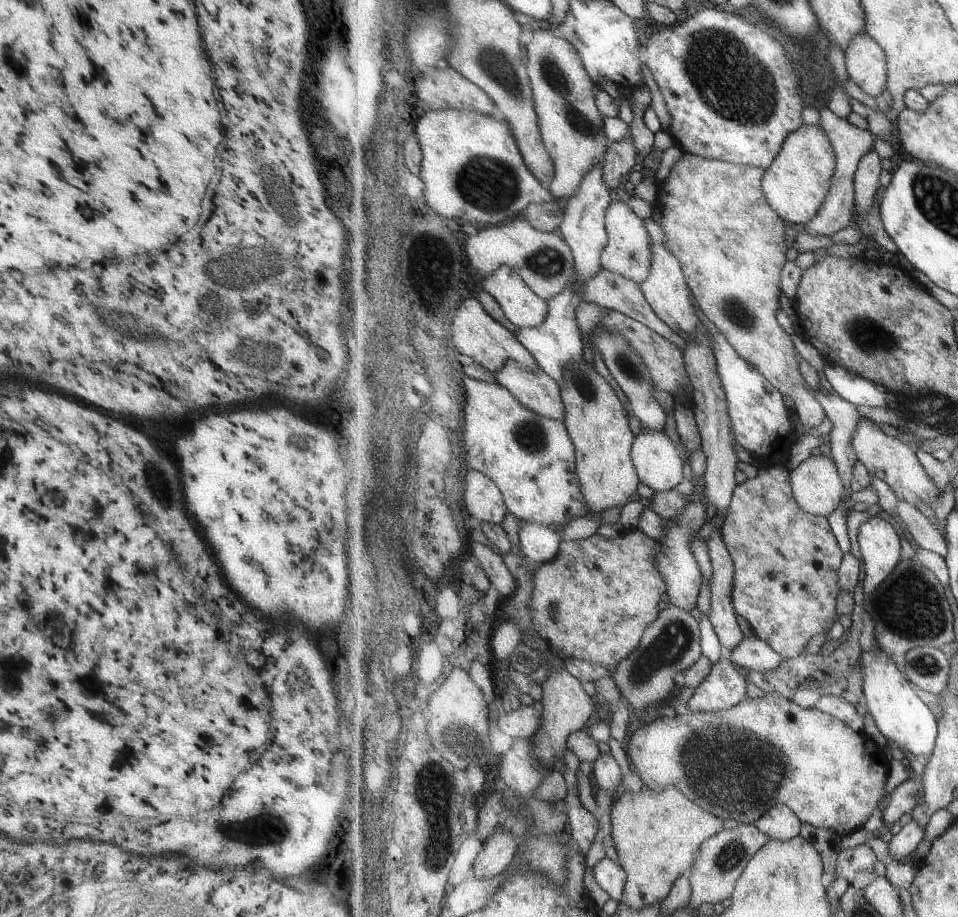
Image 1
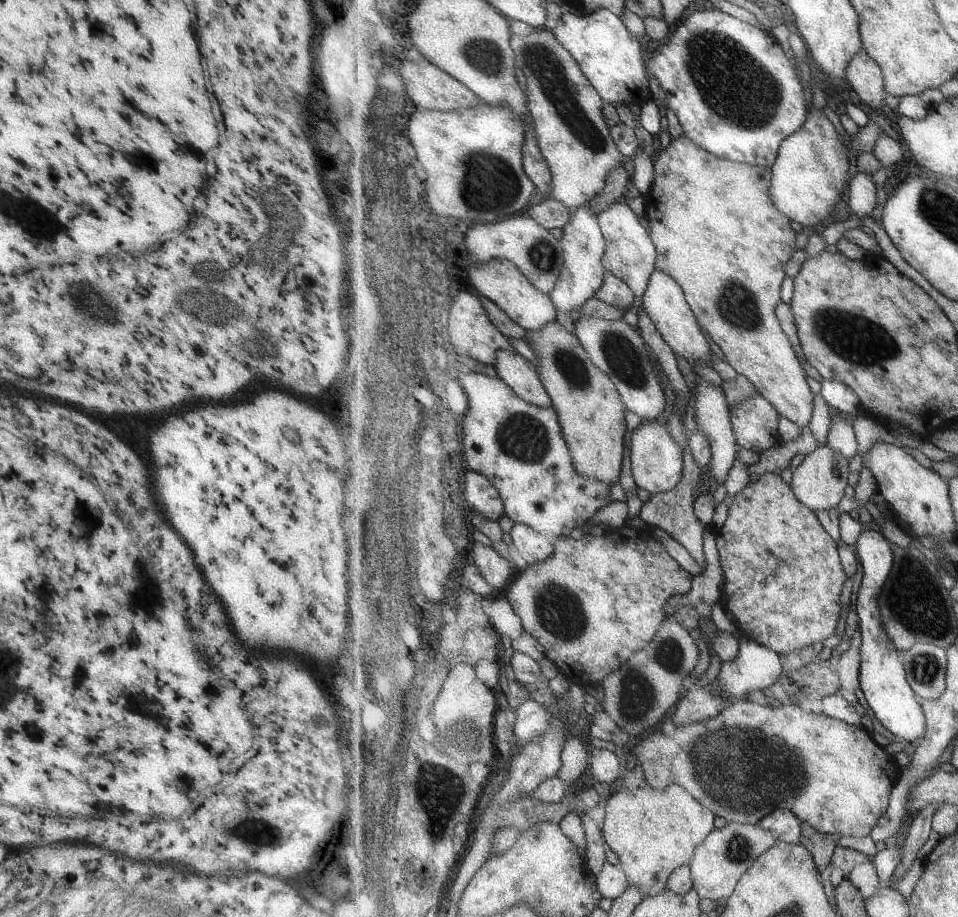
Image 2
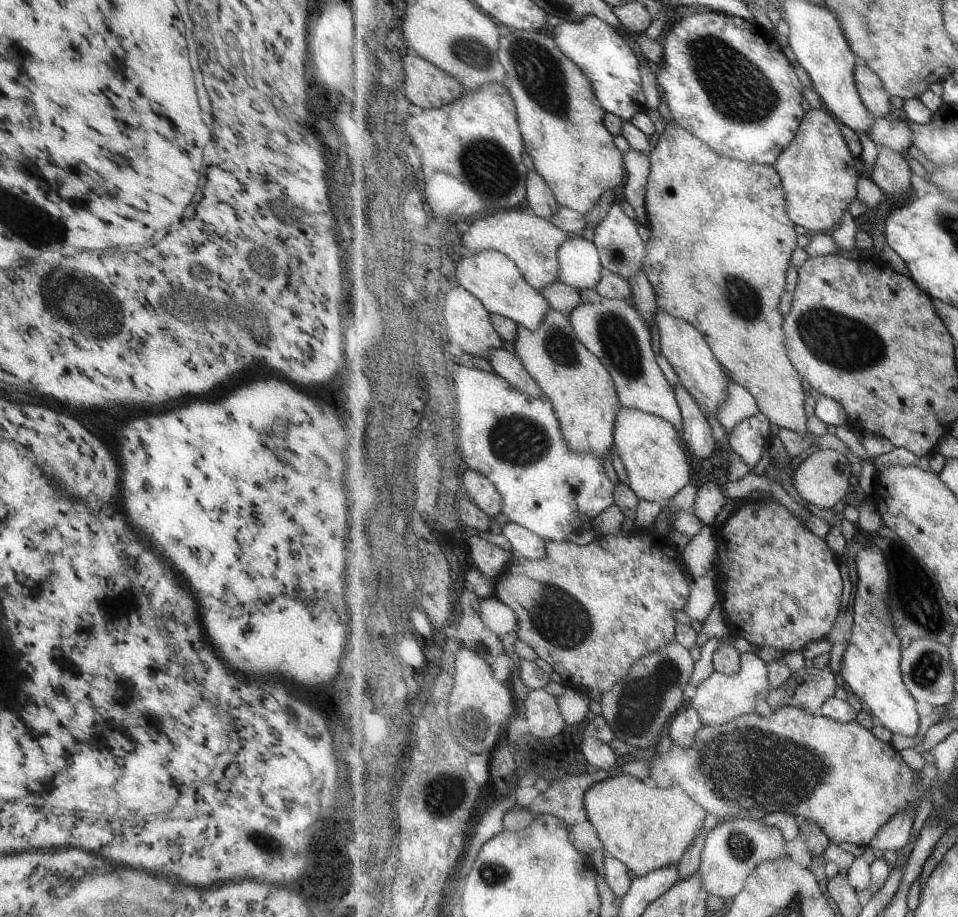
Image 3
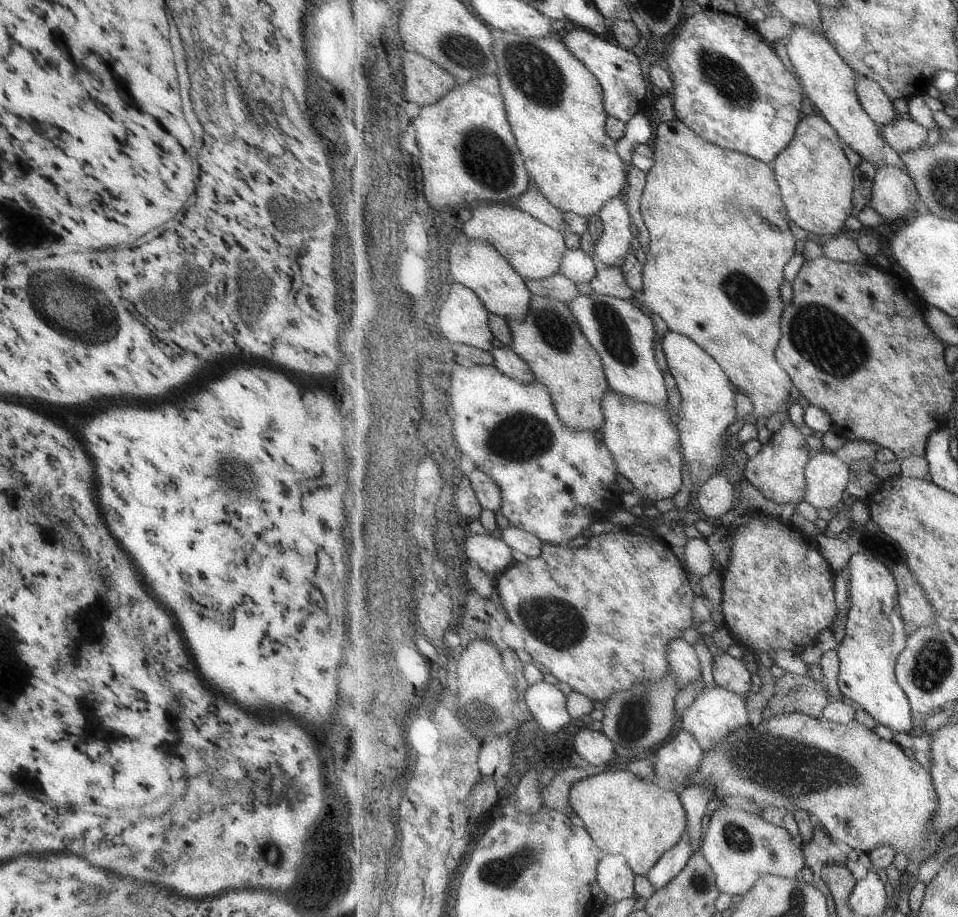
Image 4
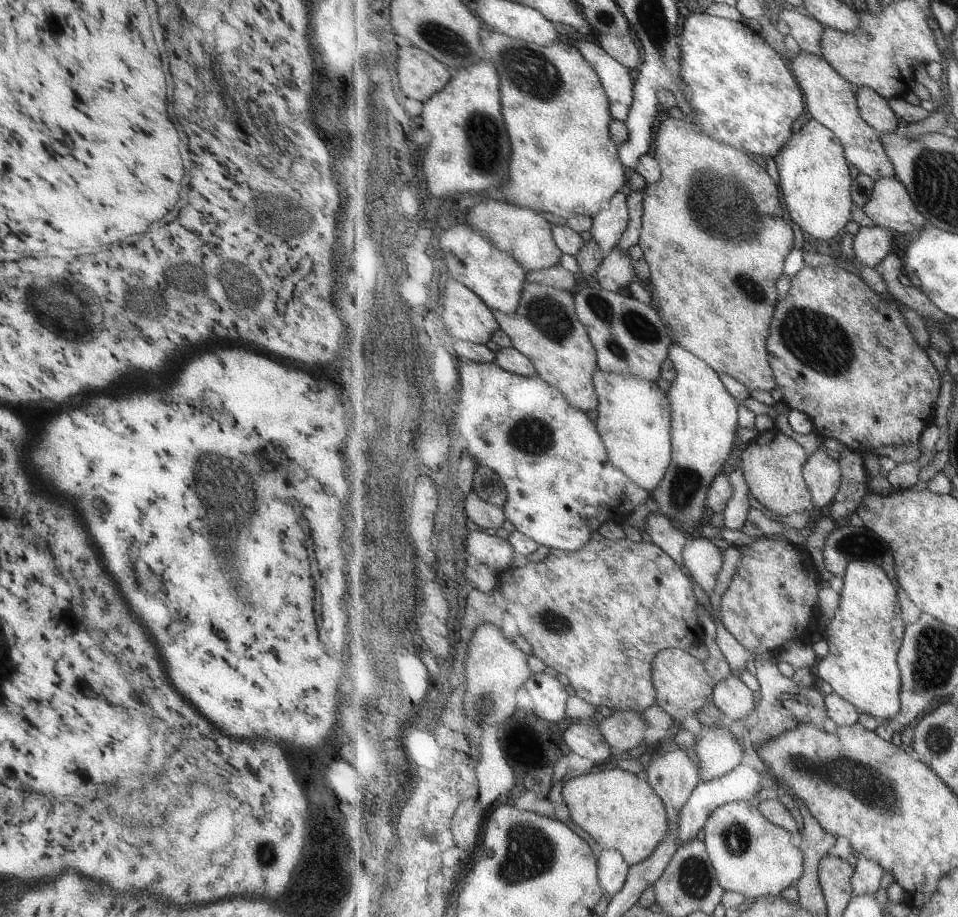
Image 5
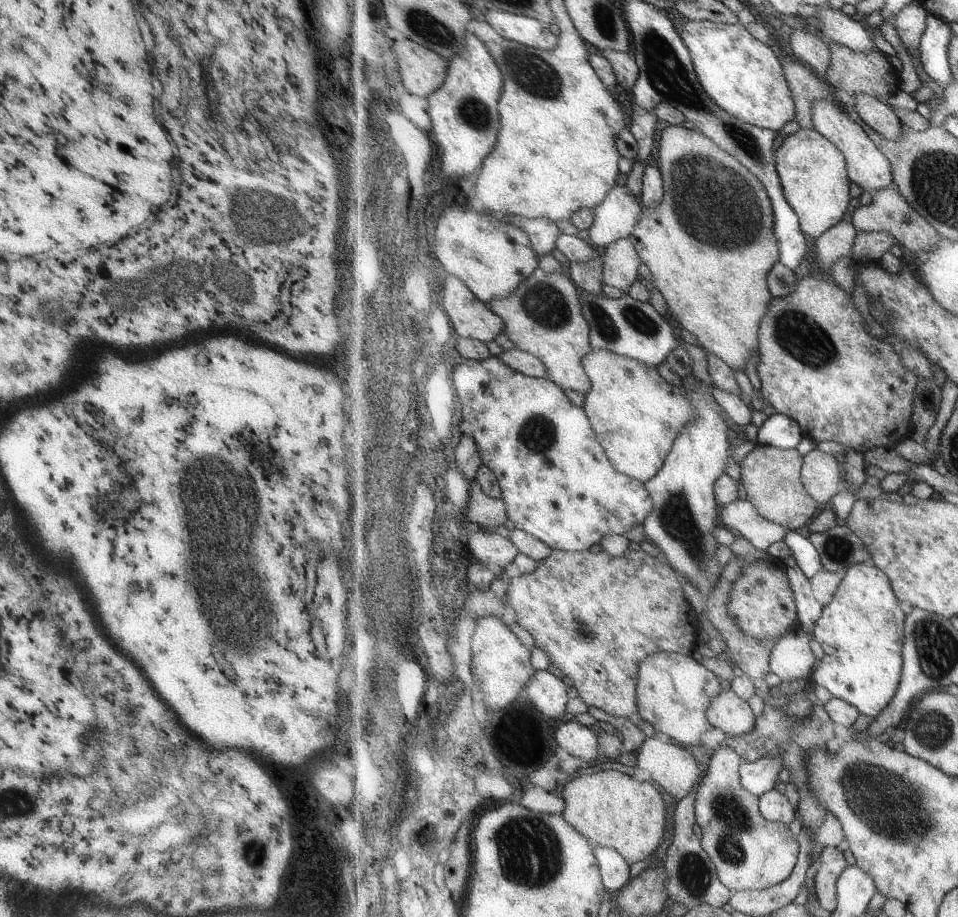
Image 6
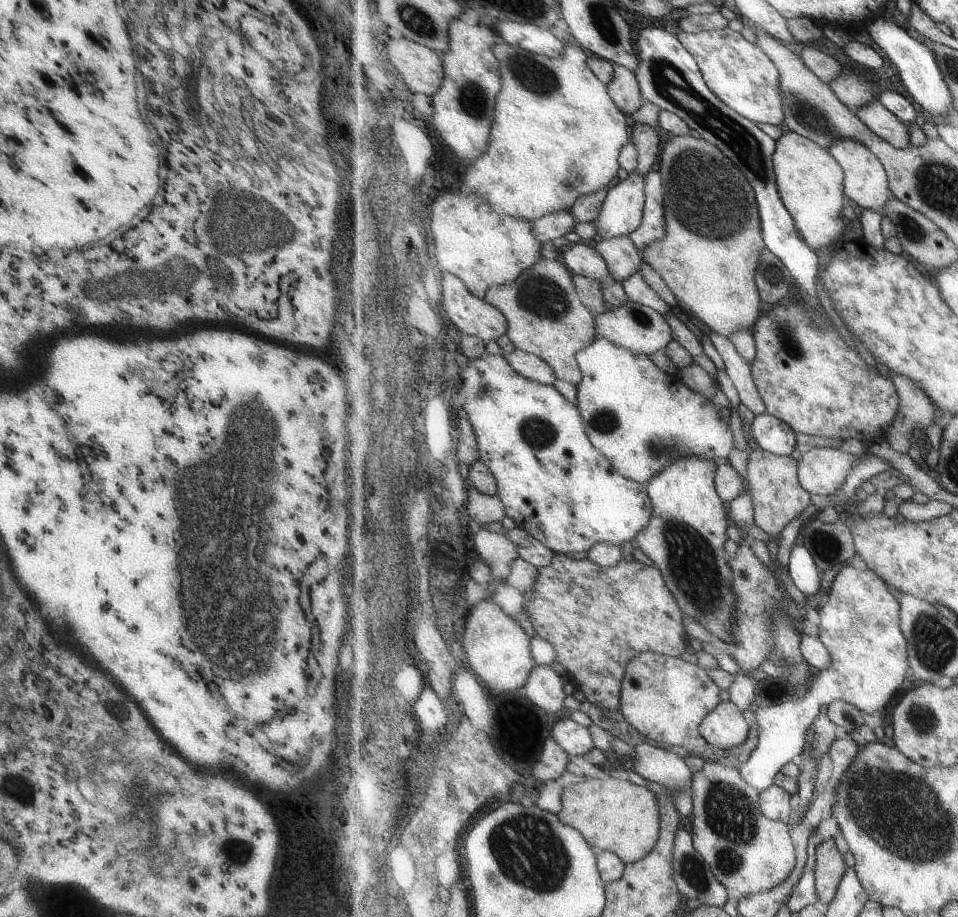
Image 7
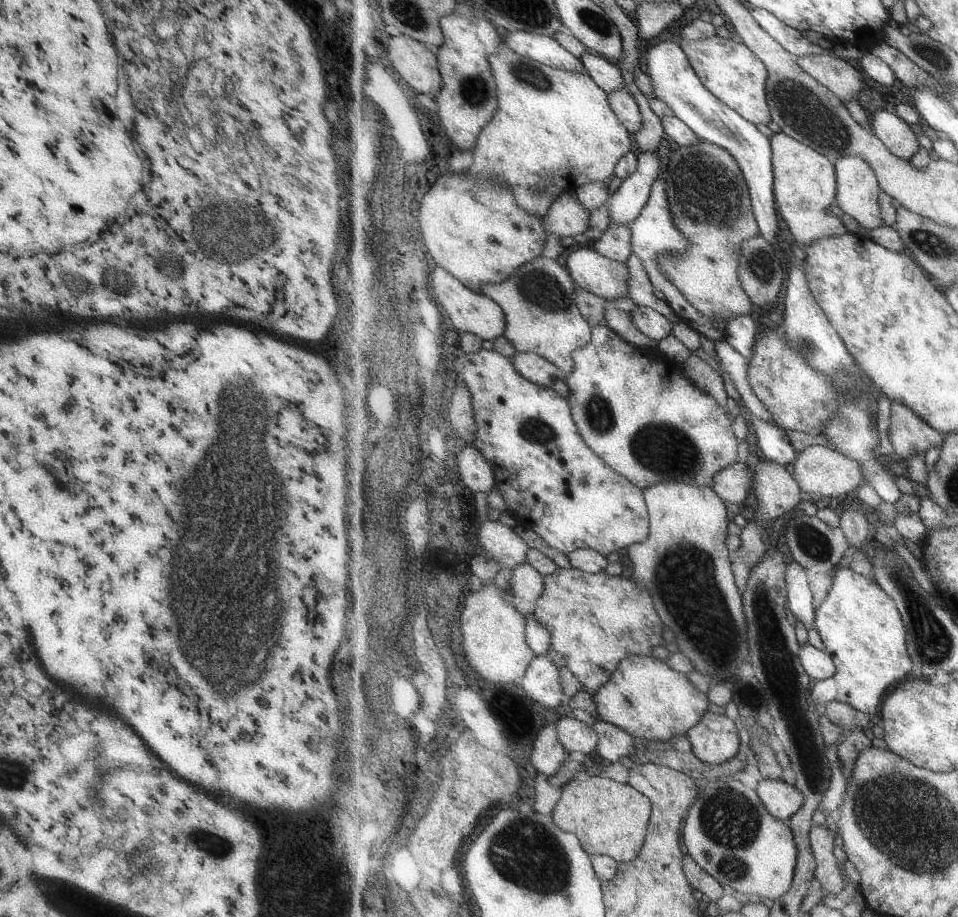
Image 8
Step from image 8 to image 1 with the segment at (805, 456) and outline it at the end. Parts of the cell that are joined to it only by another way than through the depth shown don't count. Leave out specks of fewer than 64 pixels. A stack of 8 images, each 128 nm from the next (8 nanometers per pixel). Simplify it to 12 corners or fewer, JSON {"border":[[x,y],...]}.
{"border":[[833,457],[791,471],[797,502],[828,517],[847,491]]}

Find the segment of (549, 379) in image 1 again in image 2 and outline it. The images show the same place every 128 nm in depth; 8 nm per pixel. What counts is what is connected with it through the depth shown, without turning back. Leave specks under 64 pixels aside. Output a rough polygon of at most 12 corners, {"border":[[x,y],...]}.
{"border":[[497,350],[499,377],[521,398],[553,406],[539,370],[528,358]]}

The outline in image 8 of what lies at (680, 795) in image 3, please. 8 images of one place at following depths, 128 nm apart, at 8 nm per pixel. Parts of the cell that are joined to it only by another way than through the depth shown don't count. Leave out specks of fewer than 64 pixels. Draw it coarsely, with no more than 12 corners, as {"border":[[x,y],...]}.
{"border":[[571,779],[552,815],[593,857],[639,856],[653,804],[629,783]]}

